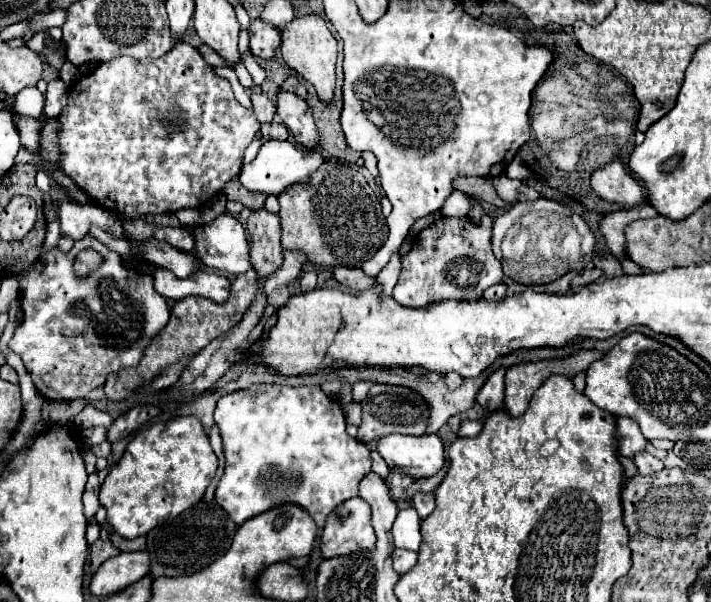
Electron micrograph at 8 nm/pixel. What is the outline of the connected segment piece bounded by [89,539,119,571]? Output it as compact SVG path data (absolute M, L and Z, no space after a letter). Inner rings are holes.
M97 541L95 545L89 547L89 561L91 561L91 571L97 571L97 567L109 559L109 557L115 557L119 555L119 549L111 545L111 541Z

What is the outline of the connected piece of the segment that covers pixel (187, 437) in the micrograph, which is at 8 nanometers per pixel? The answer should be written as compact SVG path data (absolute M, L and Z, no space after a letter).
M197 417L157 421L129 441L123 457L101 485L99 501L107 509L107 523L125 539L147 535L153 527L201 501L215 471L217 455Z

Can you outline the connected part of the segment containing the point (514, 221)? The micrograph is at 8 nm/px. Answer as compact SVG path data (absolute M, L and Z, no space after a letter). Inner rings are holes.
M553 199L515 203L493 223L493 251L509 279L523 285L543 285L569 271L585 267L585 257L597 253L597 237L581 215Z

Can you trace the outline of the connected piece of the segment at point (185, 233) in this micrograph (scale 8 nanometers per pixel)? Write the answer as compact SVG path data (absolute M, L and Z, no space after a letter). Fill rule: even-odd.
M159 227L155 231L155 239L167 241L181 251L193 251L195 249L195 237L193 237L189 227L177 227L177 229L175 227Z

